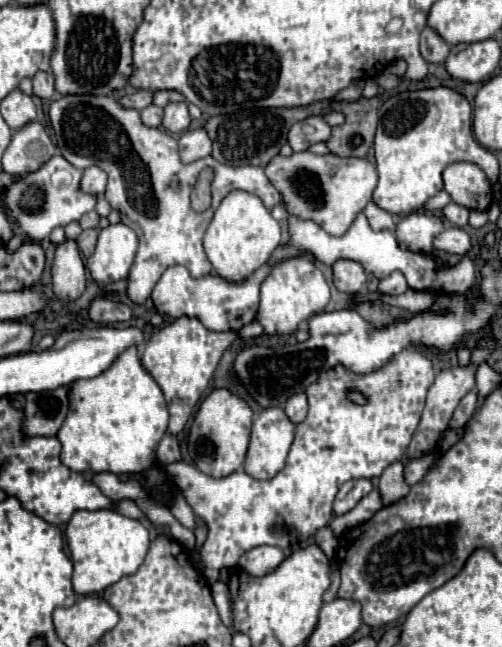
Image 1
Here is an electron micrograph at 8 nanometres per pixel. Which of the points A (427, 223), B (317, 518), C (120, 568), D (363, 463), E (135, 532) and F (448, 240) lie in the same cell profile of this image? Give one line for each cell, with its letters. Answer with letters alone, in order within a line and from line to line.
A
B D
C E
F

